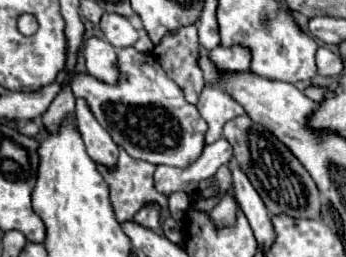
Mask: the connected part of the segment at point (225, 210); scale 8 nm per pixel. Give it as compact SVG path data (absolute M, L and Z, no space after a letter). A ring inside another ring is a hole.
M233 188L219 200L219 204L211 210L209 216L217 228L227 228L227 226L235 224L237 206L235 206L235 198L233 198Z

